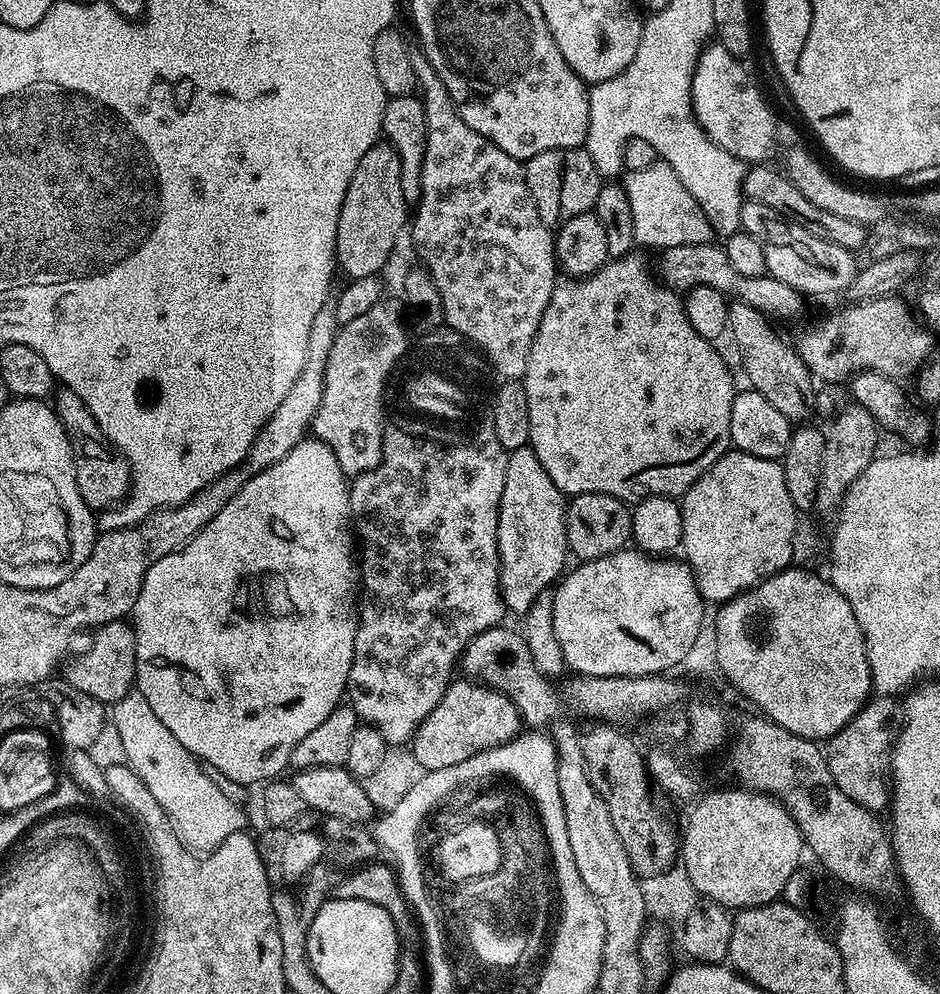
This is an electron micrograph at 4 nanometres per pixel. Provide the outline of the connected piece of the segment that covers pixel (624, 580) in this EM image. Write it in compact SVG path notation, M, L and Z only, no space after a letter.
M621 550L619 552L611 552L609 556L603 556L597 560L585 560L577 563L576 569L572 573L569 571L555 585L554 591L551 593L552 609L554 610L554 638L558 638L558 646L562 646L562 658L565 665L569 669L572 668L573 673L585 676L655 676L657 674L668 674L673 670L679 669L683 665L686 653L690 650L694 638L698 638L700 629L705 627L704 608L706 609L706 601L701 596L698 586L696 585L696 576L688 567L687 563L681 562L679 559L668 560L672 558L653 558L651 555L645 554L640 550Z

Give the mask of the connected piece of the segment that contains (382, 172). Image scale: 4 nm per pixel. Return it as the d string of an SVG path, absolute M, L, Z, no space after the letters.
M377 142L374 146L370 146L370 150L366 150L366 154L362 154L362 162L358 162L358 170L354 170L354 178L350 178L350 186L346 186L346 198L341 200L342 210L338 214L338 228L336 229L336 263L339 271L345 272L345 277L357 280L358 278L366 278L367 276L376 276L384 268L384 263L392 256L392 251L396 248L396 239L400 236L400 231L405 231L406 221L410 216L410 206L404 200L402 194L402 166L398 154L393 150L392 145L387 142Z

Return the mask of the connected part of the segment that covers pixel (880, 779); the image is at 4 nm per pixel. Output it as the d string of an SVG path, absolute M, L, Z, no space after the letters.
M873 695L860 713L842 730L835 732L826 744L830 774L838 790L867 812L883 813L883 808L885 811L890 804L890 745L897 720L897 701L890 696Z

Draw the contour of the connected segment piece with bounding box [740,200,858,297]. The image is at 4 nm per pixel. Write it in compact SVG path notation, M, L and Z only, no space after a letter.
M744 201L740 226L743 232L762 242L762 254L766 254L768 267L767 275L778 278L778 282L786 282L786 286L805 297L828 296L831 292L843 293L856 277L858 263L856 264L857 257L853 253L842 246L834 246L834 242L822 242L822 238L814 238L810 230L794 226L794 222L782 218L763 202Z

